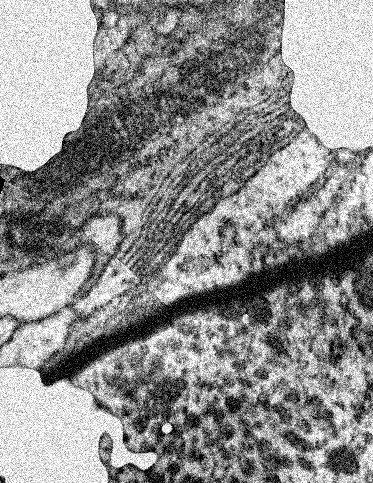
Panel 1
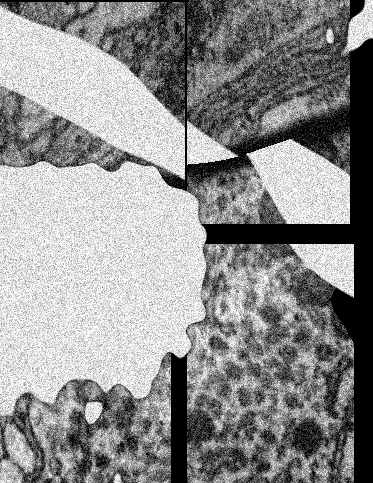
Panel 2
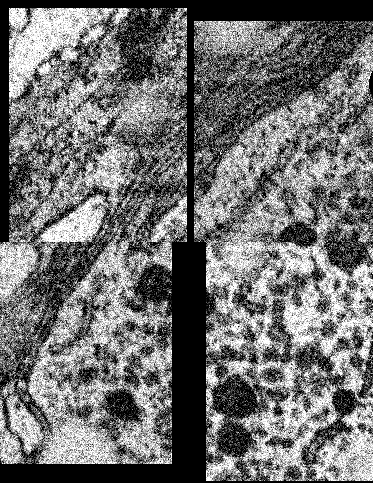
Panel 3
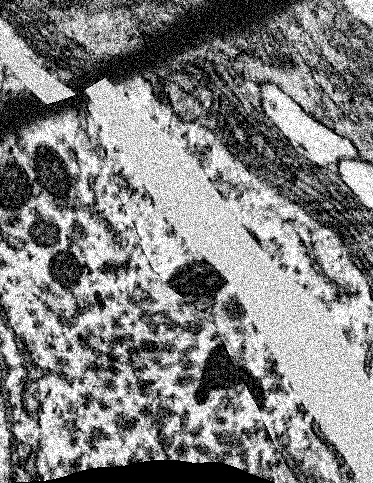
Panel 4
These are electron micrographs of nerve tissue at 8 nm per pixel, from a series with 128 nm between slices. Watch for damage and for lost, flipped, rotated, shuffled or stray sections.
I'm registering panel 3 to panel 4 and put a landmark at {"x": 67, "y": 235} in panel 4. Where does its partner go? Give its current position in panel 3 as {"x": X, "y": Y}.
{"x": 294, "y": 287}

